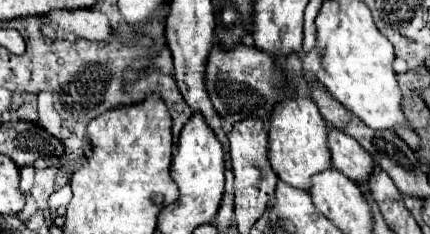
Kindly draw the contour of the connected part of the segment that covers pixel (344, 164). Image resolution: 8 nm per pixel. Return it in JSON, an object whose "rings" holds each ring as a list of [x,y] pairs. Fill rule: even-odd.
{"rings":[[[329,128],[329,150],[333,156],[333,166],[355,184],[369,190],[369,178],[375,172],[373,156],[357,140],[333,128]]]}

